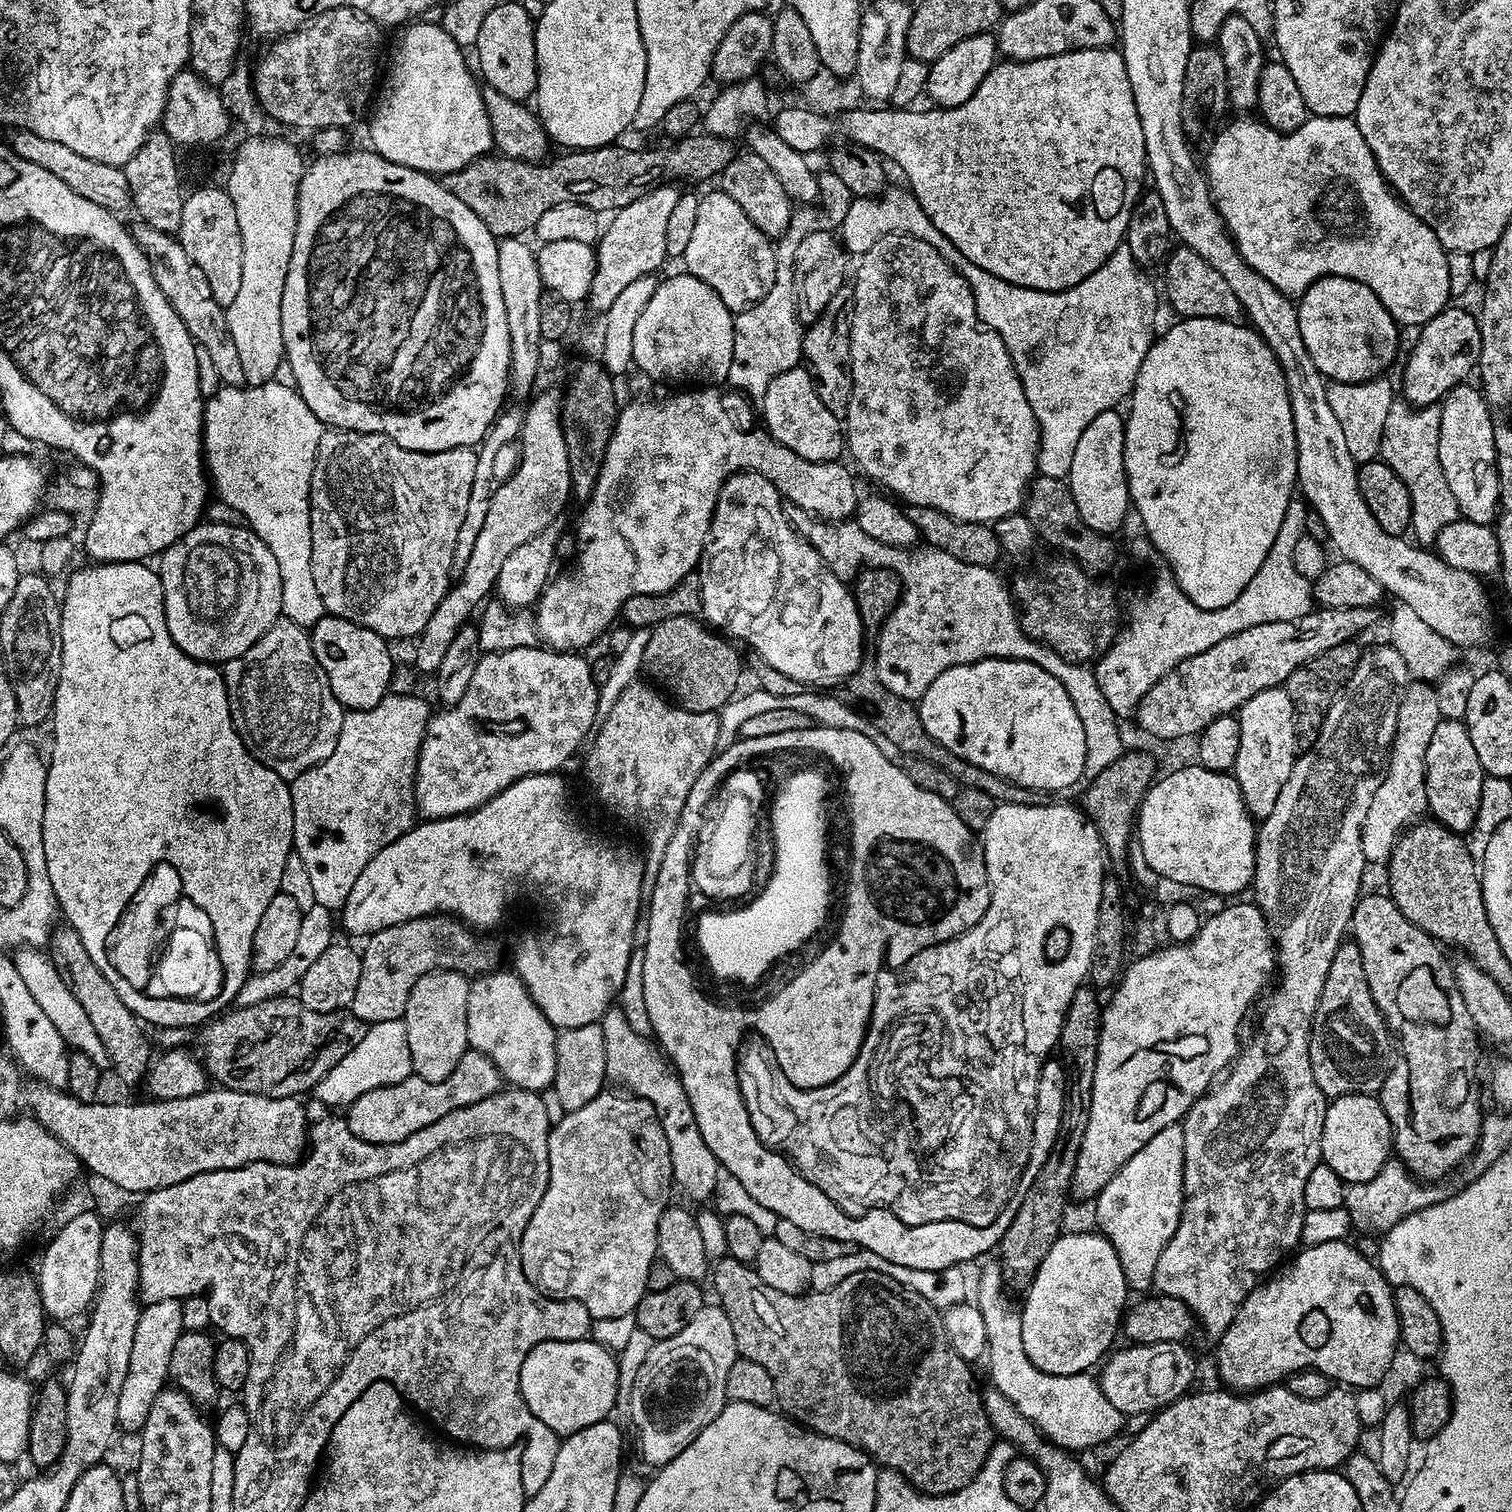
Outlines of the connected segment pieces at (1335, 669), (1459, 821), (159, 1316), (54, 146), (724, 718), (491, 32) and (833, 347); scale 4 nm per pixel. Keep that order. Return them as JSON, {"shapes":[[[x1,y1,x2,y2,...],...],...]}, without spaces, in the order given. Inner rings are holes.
{"shapes":[[[1353,642,1334,646,1334,650,1326,650,1310,658,1310,662,1298,666,1290,674,1286,687,1290,702,1294,706,1297,749,1307,750,1314,746,1314,742,1318,742,1318,734,1322,734,1322,726,1326,722,1326,714,1330,706,1336,701,1346,681,1356,671,1362,655,1362,648,1358,645,1359,643]],[[1440,719,1438,726,1434,726,1430,746,1426,746,1424,763,1424,785,1431,819,1437,820,1451,832,1471,833,1476,827,1478,801,1482,799,1482,782,1485,775,1463,719]],[[163,1300,141,1307,134,1330,134,1347,130,1349,130,1370,126,1370,126,1382,122,1382,122,1394,118,1394,118,1425,123,1431,139,1433,144,1427,146,1414,150,1414,150,1406,154,1406,158,1394,166,1387,166,1381,169,1379,170,1354,174,1354,174,1342,178,1342,183,1331,181,1301]],[[25,128,13,131,11,135,10,147,17,156,26,162,34,162,34,166,42,166,42,170,54,174,54,178,62,178,62,182,66,182,74,194,82,194,82,198,90,198,90,202,98,202,98,206,109,208,117,214,123,213,123,208,127,209,131,205,130,182,126,182,123,167,83,157,68,146,42,138]],[[756,688,753,692,737,695,728,701,719,711,721,729,737,730,742,722,748,721,751,717,757,716,759,713,765,713,775,709,791,709,798,710,799,713,808,714,814,721,819,721,824,726,839,726,846,730,858,730,858,734,866,734,866,738,870,738,882,750,882,754,888,760,893,762,901,759,902,753,899,748,893,748,890,738,886,738,886,734,882,734,878,730,878,726,874,726,874,722,869,720,863,712,857,710,851,703,843,704,840,700,835,700,832,696,819,696,816,690,796,690,793,696,779,696,776,692,767,692,764,688]],[[509,2,491,10,483,19,474,52,477,62,480,63,479,75,487,87,498,90,498,94,506,98,514,98,521,102,527,101,535,93,538,78,536,25,523,3]],[[843,286,830,298,821,316,804,328,803,363,812,373,816,382,816,393,822,398,822,406,830,414,847,417,850,398,852,397,852,363,850,362,850,326,854,310,854,290]]]}

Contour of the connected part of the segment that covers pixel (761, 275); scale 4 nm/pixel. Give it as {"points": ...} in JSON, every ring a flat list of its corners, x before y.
{"points":[[716,190,700,196,698,219,684,251,682,263,688,267,685,268,687,275,697,276,702,282,706,282,706,286,713,288,718,298,722,298,725,306,735,314,744,312,757,304,768,293,770,286,774,286,778,259,776,260,776,252,772,249,772,244,770,237,754,224,746,214,746,210,742,210,742,206,738,206,738,202,730,198,730,194,726,194,723,190]]}

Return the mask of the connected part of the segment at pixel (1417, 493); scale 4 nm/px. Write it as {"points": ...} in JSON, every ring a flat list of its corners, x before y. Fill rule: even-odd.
{"points":[[1393,399,1390,406,1390,414,1386,414,1386,426,1382,430,1382,442,1380,443,1379,459,1406,482,1406,490,1410,490,1412,499,1412,526,1411,535,1415,543,1420,546,1432,546,1436,543,1436,535,1453,523,1461,519,1458,510,1458,502,1454,502,1454,494,1450,494,1450,486,1446,483,1446,474,1442,474,1442,462,1438,462,1438,430,1442,422,1440,404,1426,405,1424,407,1413,407,1403,399]]}

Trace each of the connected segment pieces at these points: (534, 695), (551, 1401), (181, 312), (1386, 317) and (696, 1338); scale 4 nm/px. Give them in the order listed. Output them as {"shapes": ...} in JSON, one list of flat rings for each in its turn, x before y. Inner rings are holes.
{"shapes":[[[542,646,537,647,515,647,514,650,483,653,482,658,476,666,474,675,464,696,458,703,449,705,442,712,436,713,431,717,428,732,420,748,419,762,416,770,416,805,417,811,425,819,440,819,442,817,460,816,462,813,472,812,480,808,486,802,492,800,501,793,502,790,509,788,514,781,518,781,534,773,550,773,561,771,560,769,576,752,595,727,598,716,598,682,594,680,589,664,580,654,566,650,553,650]],[[592,1338,547,1340,526,1356,520,1389,531,1412,559,1436,576,1433,607,1419,620,1398,620,1376,613,1351]],[[137,219,135,223,136,225,131,225,130,228,132,237,148,255,158,288,162,290,162,294,166,294,166,298,174,306,178,316,182,318,186,330,202,349,206,360,208,355,207,363,216,371,219,383,230,388,245,387,242,358,238,358,238,346,234,346,234,338,230,334,228,313,213,298,210,282,206,282,206,274,202,274,202,270,194,266,190,254,186,254,186,250,175,235,154,230,154,226,150,226,141,219]],[[1323,276,1313,282,1298,298,1296,304,1298,326,1302,330,1302,342,1306,342,1306,350,1310,350,1310,358,1314,358,1314,366,1325,378,1332,382,1361,384,1367,380,1375,380,1396,360,1396,351,1400,348,1400,332,1396,319,1382,306,1378,294,1370,290,1362,282,1345,276]],[[705,1306,690,1318,690,1323,683,1329,678,1330,665,1340,657,1340,650,1355,642,1364,641,1372,636,1378,636,1385,630,1393,632,1399,632,1428,636,1431,636,1448,640,1456,648,1464,653,1464,653,1469,659,1470,669,1464,729,1403,726,1394,726,1374,730,1374,730,1366,738,1359,736,1339,734,1338,734,1326,730,1322,728,1313,723,1307]]]}

